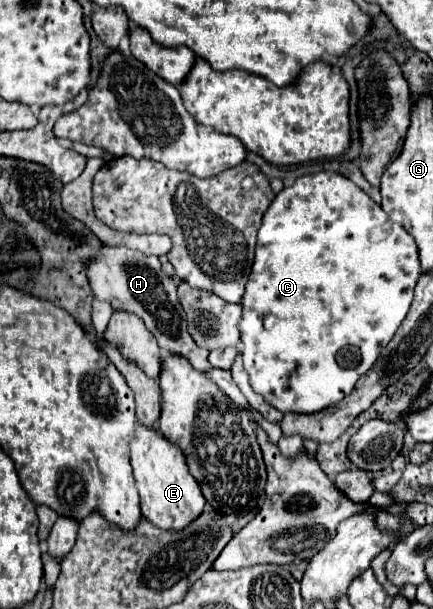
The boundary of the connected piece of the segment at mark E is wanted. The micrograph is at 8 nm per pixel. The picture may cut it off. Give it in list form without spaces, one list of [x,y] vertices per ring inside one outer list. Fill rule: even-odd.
[[[137,424],[135,440],[131,442],[131,466],[141,496],[141,514],[157,528],[179,532],[203,514],[205,498],[185,464],[183,452],[179,452],[175,444],[167,442],[157,430],[139,428]]]

